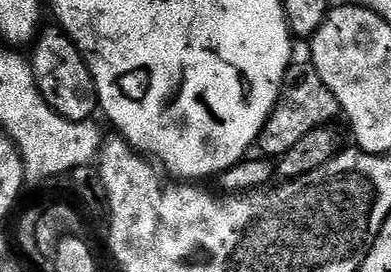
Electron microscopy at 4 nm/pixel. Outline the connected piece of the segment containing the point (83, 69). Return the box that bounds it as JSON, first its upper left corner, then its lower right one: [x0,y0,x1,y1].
[28,26,99,122]

